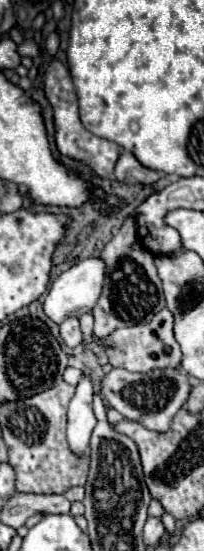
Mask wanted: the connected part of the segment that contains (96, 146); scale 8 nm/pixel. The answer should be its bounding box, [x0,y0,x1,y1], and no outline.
[45,60,121,178]

